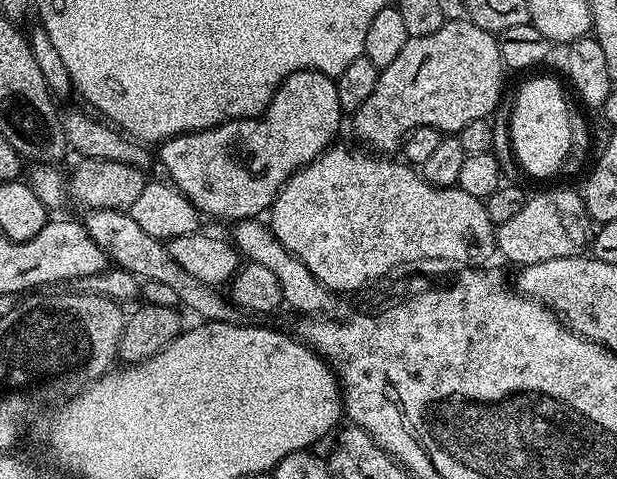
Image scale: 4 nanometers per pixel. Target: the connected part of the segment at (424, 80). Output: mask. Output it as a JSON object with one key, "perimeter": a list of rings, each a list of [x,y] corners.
{"perimeter":[[[469,18],[461,19],[447,19],[436,34],[409,37],[404,42],[404,50],[400,50],[395,60],[379,71],[376,90],[372,90],[364,106],[352,114],[354,132],[367,149],[378,154],[394,154],[401,149],[406,135],[414,128],[432,124],[443,134],[456,134],[468,126],[468,122],[493,117],[494,107],[502,96],[504,73],[498,41],[495,33],[480,30],[480,26],[473,24]]]}

